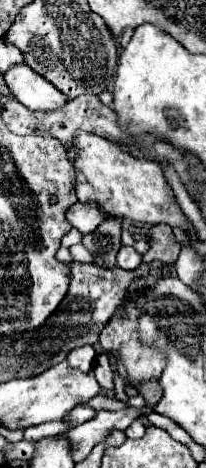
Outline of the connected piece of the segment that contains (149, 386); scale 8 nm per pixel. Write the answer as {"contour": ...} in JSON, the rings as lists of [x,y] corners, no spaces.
{"contour":[[[149,379],[149,381],[141,383],[141,385],[137,387],[137,391],[139,391],[139,395],[145,397],[147,409],[153,409],[153,407],[159,403],[159,399],[161,399],[161,387],[159,387],[157,379]]]}

